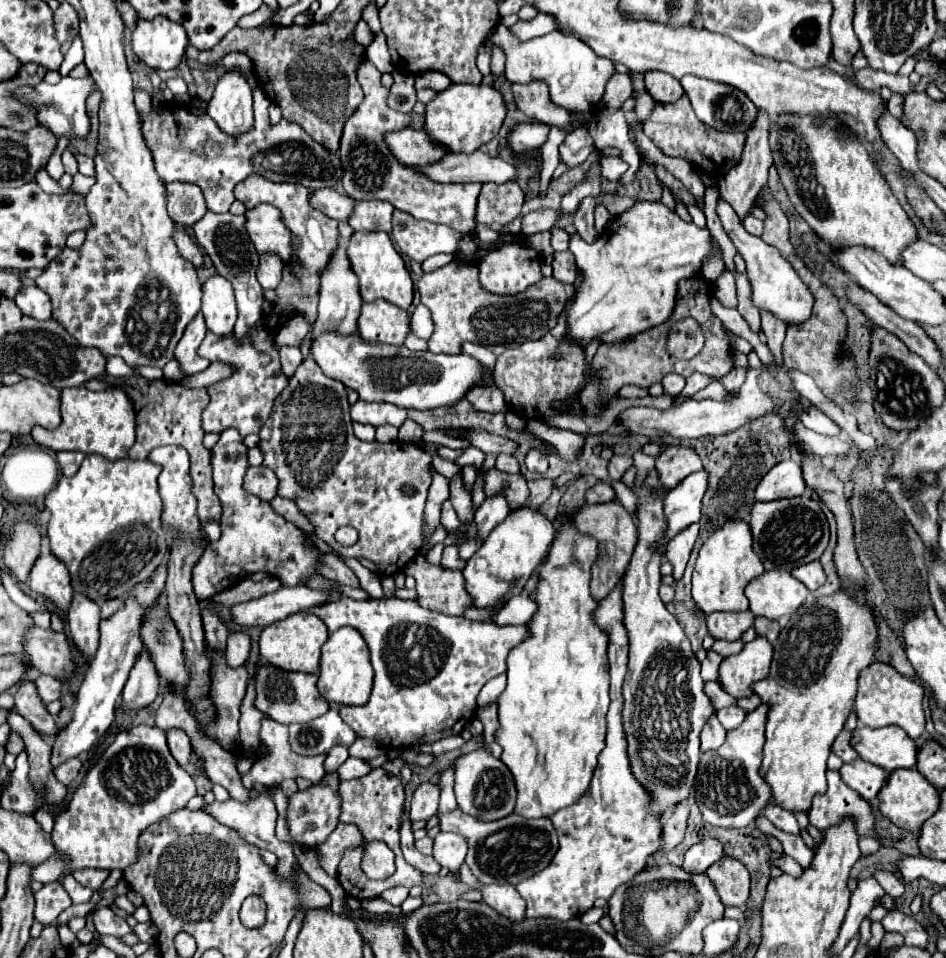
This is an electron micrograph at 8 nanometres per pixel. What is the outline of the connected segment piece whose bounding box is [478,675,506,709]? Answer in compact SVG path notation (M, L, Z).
M500 675L500 677L494 677L492 681L488 681L478 695L478 709L486 707L490 703L496 703L500 693L504 691L504 687L506 687L506 675Z

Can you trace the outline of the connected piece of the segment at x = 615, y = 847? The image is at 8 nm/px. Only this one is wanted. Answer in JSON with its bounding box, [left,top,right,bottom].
[516,583,662,921]

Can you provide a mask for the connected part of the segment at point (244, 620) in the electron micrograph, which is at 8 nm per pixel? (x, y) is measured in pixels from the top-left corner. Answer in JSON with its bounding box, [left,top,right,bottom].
[232,585,328,627]

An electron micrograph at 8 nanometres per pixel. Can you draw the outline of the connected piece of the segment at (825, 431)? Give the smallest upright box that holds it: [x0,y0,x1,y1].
[802,407,840,435]

